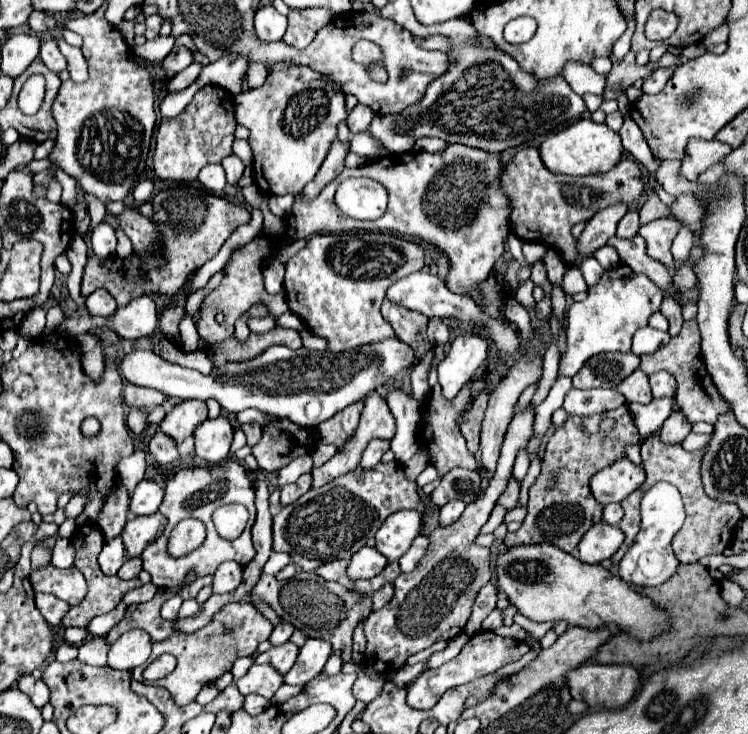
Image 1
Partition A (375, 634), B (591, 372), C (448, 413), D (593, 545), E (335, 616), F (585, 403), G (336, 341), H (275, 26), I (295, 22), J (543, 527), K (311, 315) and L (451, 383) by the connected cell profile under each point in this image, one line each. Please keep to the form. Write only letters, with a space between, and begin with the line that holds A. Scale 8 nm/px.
A
B
C
D
E
F
G K
H
I
J
L

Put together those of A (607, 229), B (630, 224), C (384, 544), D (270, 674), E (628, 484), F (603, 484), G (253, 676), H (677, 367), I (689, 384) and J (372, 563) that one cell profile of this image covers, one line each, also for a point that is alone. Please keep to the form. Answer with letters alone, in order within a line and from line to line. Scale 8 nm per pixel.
A
B
C
D G
E F
H I
J

